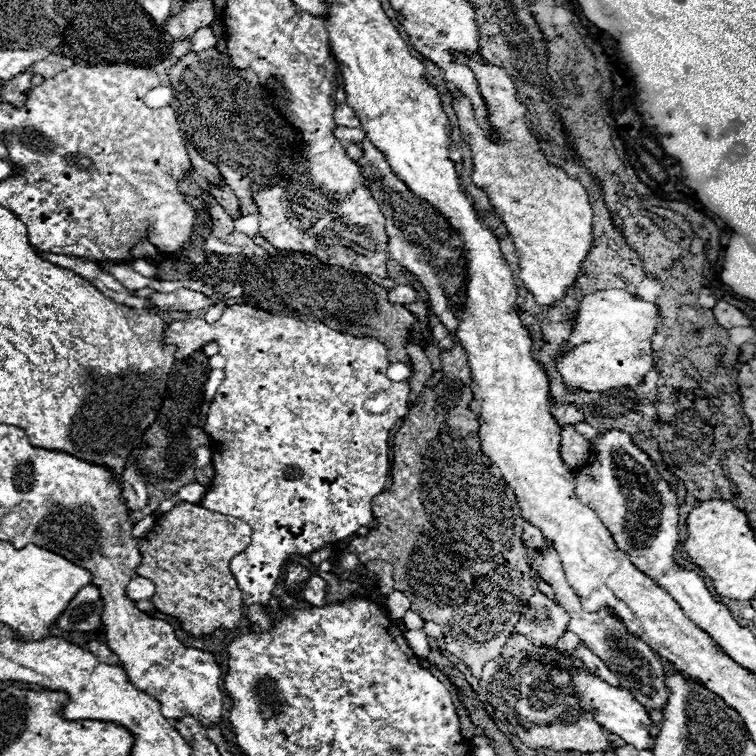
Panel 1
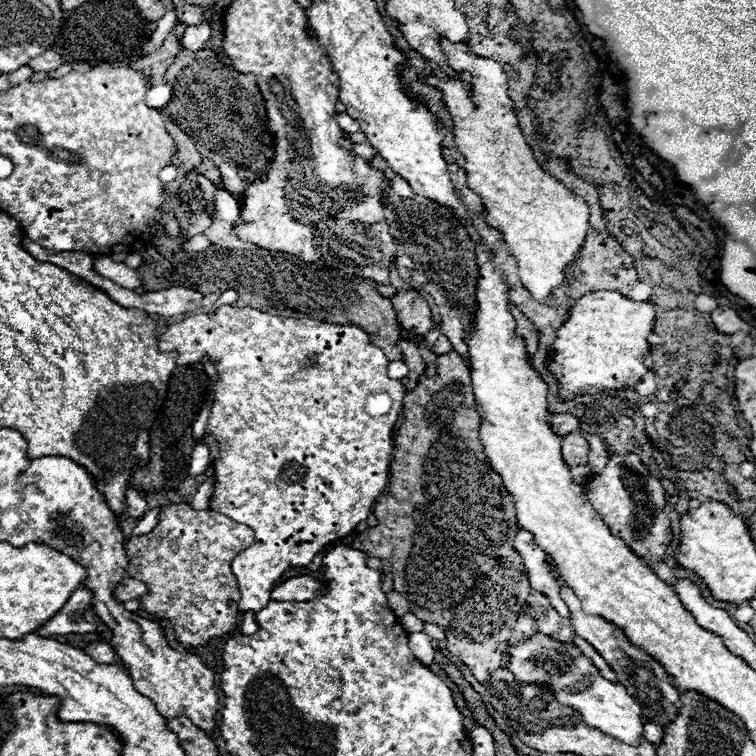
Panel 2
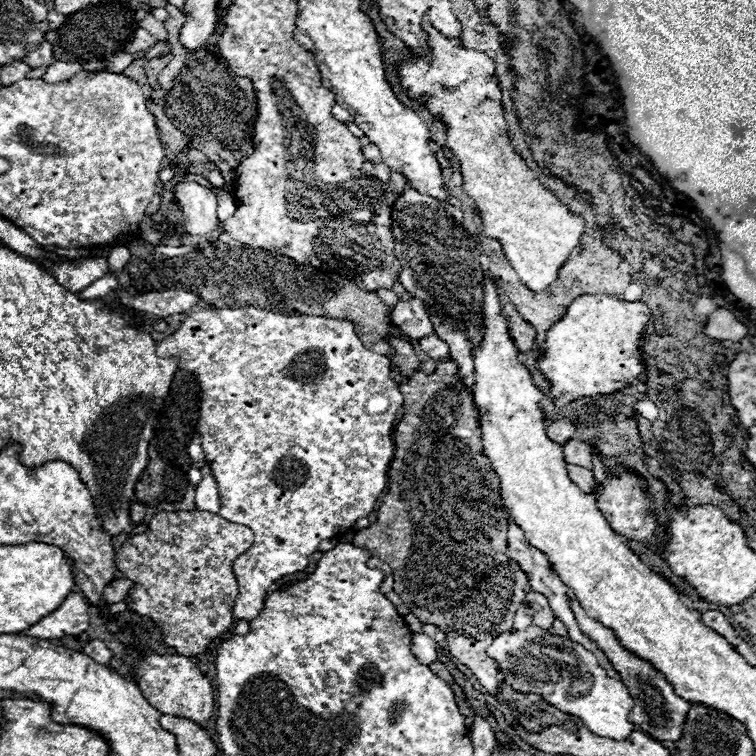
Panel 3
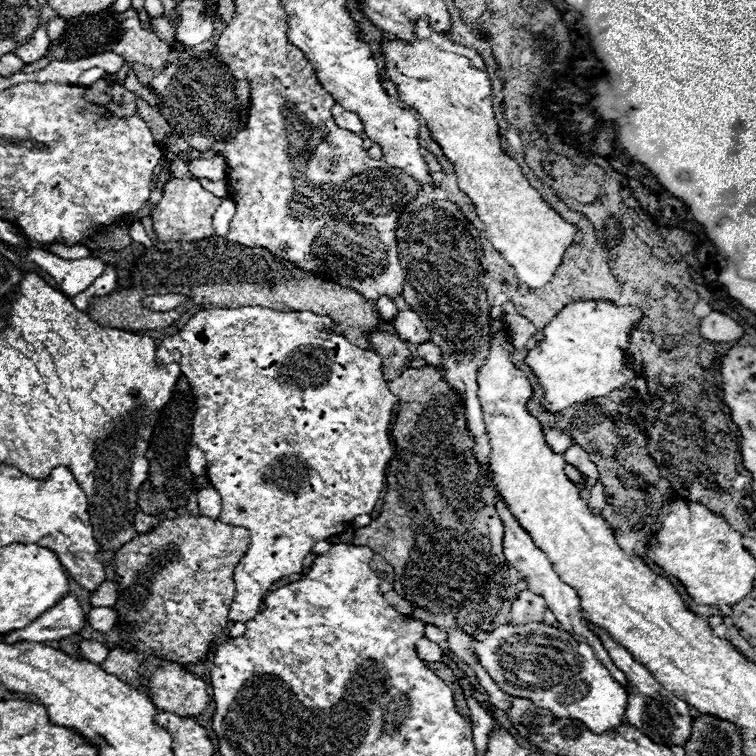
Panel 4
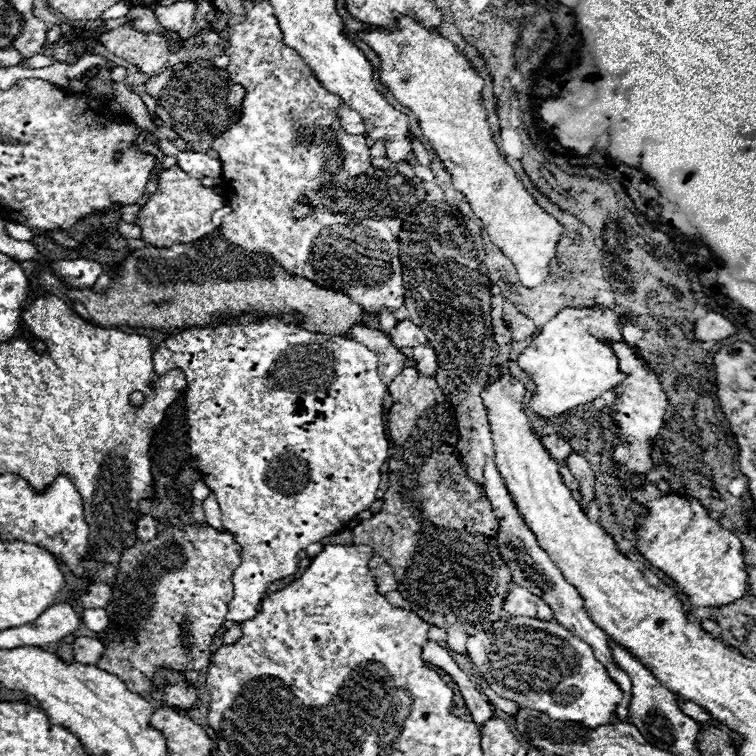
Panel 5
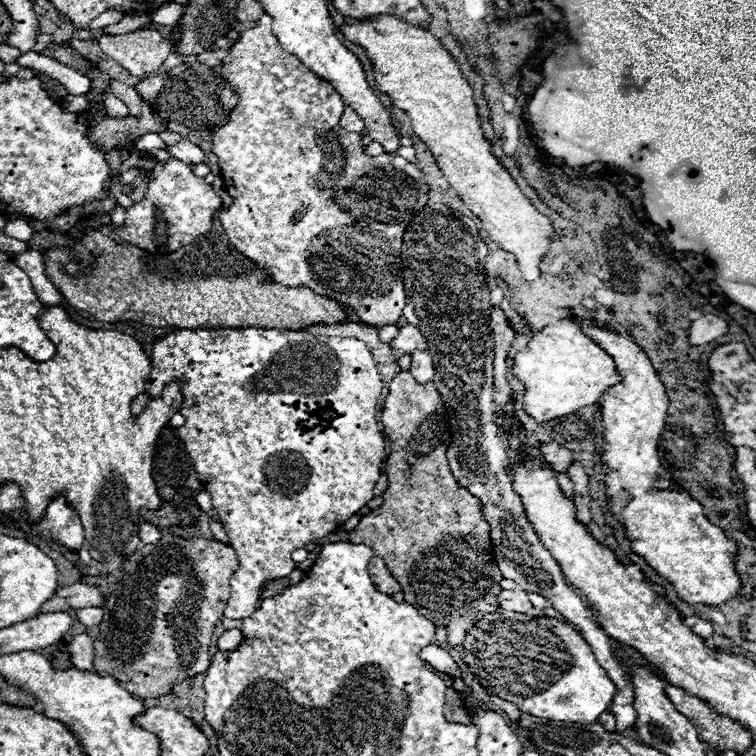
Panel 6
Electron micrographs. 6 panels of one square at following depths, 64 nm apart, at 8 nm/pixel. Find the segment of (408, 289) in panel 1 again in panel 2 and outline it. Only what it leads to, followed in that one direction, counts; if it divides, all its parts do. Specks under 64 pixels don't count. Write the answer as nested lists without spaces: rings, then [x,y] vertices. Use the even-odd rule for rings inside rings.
[[[408,290],[408,292],[398,292],[396,298],[392,300],[392,306],[398,314],[398,322],[400,326],[414,334],[414,336],[424,336],[426,332],[430,332],[434,328],[432,316],[430,316],[430,308],[426,300],[421,296],[417,296],[418,292]]]

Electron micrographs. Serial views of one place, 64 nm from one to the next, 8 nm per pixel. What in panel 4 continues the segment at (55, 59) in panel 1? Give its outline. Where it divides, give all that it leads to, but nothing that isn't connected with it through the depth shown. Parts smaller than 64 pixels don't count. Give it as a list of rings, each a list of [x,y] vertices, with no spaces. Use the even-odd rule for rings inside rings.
[[[38,26],[36,32],[32,34],[30,40],[26,40],[24,44],[20,44],[20,48],[16,50],[16,56],[20,56],[24,62],[34,62],[42,56],[46,56],[46,46],[50,44],[46,28]]]

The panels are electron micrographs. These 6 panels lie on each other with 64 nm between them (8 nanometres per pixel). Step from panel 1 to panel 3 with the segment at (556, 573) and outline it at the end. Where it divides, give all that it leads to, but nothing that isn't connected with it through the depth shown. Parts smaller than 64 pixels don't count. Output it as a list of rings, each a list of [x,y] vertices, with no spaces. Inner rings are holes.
[[[576,598],[570,600],[572,604],[572,612],[578,620],[578,626],[580,630],[590,636],[592,640],[596,640],[596,644],[600,646],[600,650],[608,656],[608,660],[612,662],[612,666],[618,670],[620,674],[620,680],[624,682],[624,686],[628,688],[632,700],[634,700],[634,708],[632,708],[632,714],[630,714],[630,720],[642,730],[646,732],[650,738],[658,740],[658,742],[678,742],[680,736],[682,736],[682,728],[684,728],[684,720],[686,720],[686,714],[688,714],[688,708],[690,704],[686,700],[682,700],[680,696],[674,694],[674,688],[666,682],[666,678],[656,670],[652,668],[648,662],[640,660],[638,656],[634,656],[632,652],[628,652],[614,636],[614,632],[606,626],[602,626],[600,622],[592,620],[586,616],[586,612],[582,610],[580,602]]]

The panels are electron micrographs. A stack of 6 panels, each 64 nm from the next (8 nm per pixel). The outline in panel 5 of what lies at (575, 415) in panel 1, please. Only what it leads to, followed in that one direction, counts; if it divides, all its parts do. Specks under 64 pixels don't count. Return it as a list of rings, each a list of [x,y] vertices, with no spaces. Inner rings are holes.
[[[546,436],[546,438],[542,438],[542,444],[544,444],[544,448],[548,450],[548,454],[550,454],[554,460],[558,460],[560,464],[564,464],[566,458],[568,458],[568,454],[572,454],[570,444],[566,444],[566,442],[564,442],[562,438],[558,438],[558,436]]]

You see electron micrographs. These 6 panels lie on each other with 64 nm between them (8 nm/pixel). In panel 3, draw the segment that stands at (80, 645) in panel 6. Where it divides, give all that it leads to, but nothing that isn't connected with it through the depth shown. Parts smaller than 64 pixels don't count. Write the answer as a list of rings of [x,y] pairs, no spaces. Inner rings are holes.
[[[90,640],[84,650],[82,650],[86,656],[90,656],[92,660],[96,660],[98,664],[108,664],[110,658],[112,658],[112,652],[104,646],[104,642],[100,640]]]

